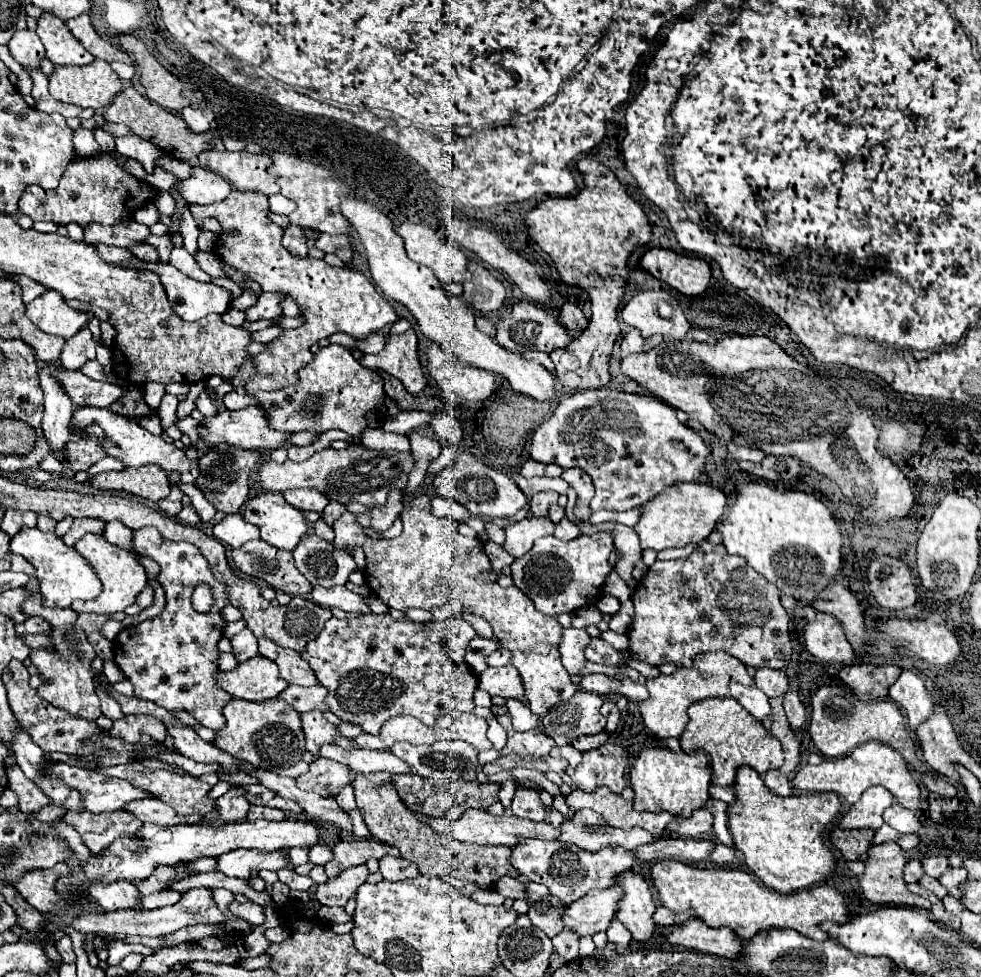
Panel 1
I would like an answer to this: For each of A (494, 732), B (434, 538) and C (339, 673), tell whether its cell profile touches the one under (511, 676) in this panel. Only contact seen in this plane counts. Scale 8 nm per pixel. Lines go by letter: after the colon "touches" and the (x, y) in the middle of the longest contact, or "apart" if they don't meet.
A: apart
B: touches (521, 679)
C: touches (476, 680)

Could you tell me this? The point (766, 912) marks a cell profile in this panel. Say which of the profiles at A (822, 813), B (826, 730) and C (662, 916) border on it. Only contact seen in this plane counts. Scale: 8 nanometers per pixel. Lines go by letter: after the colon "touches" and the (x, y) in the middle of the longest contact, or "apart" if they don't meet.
A: touches (778, 890)
B: apart
C: touches (678, 911)

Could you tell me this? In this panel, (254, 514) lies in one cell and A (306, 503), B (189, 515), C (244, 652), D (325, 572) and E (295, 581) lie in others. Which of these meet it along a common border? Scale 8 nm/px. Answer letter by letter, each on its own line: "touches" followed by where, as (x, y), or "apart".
A: touches (291, 504)
B: apart
C: apart
D: touches (299, 540)
E: touches (274, 546)

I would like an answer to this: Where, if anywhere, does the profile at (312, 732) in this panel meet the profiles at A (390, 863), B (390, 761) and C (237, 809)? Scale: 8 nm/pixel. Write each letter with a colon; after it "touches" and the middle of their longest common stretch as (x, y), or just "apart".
A: apart
B: touches (321, 745)
C: apart

